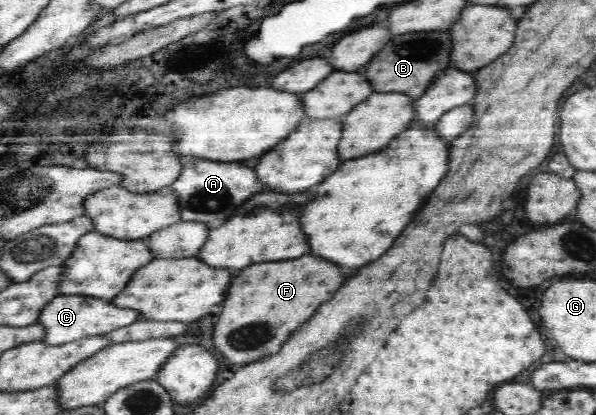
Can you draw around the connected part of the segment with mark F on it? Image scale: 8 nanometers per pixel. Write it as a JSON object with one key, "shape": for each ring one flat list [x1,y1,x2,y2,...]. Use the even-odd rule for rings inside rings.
{"shape":[[303,256,291,262,267,262,263,266,251,266,251,270,243,270,237,278,233,278,229,286,229,294,223,302,223,310,219,318,214,320,212,339,215,348,233,364,255,362,255,358,263,358,263,354,271,354,271,350,279,350,283,342,307,320,315,310,331,298,331,294,339,288,343,276,337,266,327,266,327,262,319,262,319,258]]}

